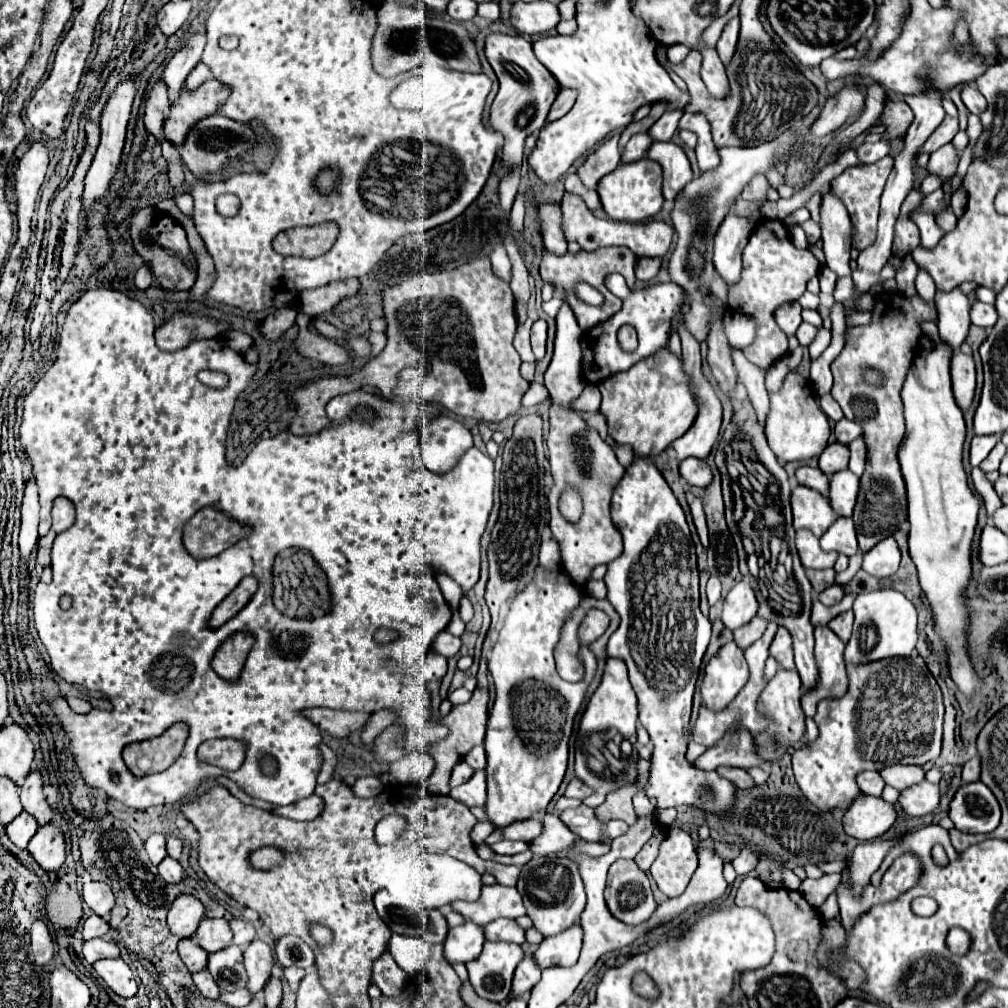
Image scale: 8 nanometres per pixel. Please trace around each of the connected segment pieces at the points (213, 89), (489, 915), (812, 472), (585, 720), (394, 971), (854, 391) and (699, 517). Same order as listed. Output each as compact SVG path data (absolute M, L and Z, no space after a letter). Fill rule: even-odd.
M207 80L197 90L181 90L179 102L173 104L169 118L165 120L165 138L181 148L191 126L205 116L213 116L219 112L219 106L223 106L223 100L227 100L227 90L223 82L219 80Z
M503 884L483 886L481 898L475 902L451 902L451 908L459 912L465 920L473 920L479 926L487 926L489 922L505 916L519 918L525 914L523 900L519 898L517 888L509 888Z
M801 466L801 468L797 470L797 480L799 480L799 484L817 490L817 492L821 492L823 496L829 494L829 476L823 474L819 468Z
M607 658L605 664L605 674L603 680L599 684L599 688L595 690L595 694L591 696L583 716L581 716L581 726L579 726L579 738L593 734L593 732L603 732L603 730L611 730L615 728L623 738L635 742L635 728L637 728L639 708L637 708L637 696L629 684L629 676L627 666L623 660L619 658Z
M385 952L375 964L373 964L373 982L381 988L383 996L393 998L399 996L405 986L407 974L397 966L397 962L391 958L389 952Z
M893 292L875 294L871 324L849 330L845 348L831 364L831 372L835 376L831 396L839 402L845 418L857 422L863 428L863 440L867 444L867 466L865 474L861 476L861 490L853 514L861 552L869 552L877 542L891 536L899 528L901 520L907 520L905 482L901 478L897 462L897 450L905 430L903 400L899 398L899 388L903 388L907 370L911 370L911 362L919 350L919 322L935 318L937 312L933 302L927 304L919 296L907 298ZM865 366L873 366L885 372L887 380L881 388L867 386L861 380Z
M687 492L687 502L689 502L691 514L693 514L693 522L695 522L697 534L699 534L699 538L701 538L703 546L707 548L707 546L709 546L709 530L707 530L707 520L705 520L705 512L703 512L701 498L697 498L693 492Z

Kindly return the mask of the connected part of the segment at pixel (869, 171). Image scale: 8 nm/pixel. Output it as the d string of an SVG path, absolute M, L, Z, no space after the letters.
M885 156L879 162L869 164L869 166L847 168L841 176L837 176L831 182L831 194L835 194L845 204L847 212L851 214L851 222L853 222L853 248L857 248L857 250L865 250L877 238L879 198L881 198L881 192L885 188L885 182L887 182L887 176L891 174L891 170L893 170L893 158Z

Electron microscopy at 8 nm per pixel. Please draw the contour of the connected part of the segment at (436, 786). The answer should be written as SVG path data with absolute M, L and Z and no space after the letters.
M485 658L481 660L479 664L479 674L477 674L477 688L473 692L473 698L467 702L467 704L459 704L459 706L453 706L453 710L449 712L449 716L443 720L443 724L449 728L449 734L431 744L427 748L427 752L433 756L435 760L435 770L433 774L427 778L427 790L431 794L449 794L449 776L451 776L451 770L453 766L463 760L469 750L477 744L483 744L485 740L485 726L487 726L487 706L489 706L489 688L487 688L487 662Z

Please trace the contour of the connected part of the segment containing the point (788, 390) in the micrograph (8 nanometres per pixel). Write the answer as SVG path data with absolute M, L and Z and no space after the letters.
M789 372L783 388L777 394L771 394L771 410L765 428L769 448L775 452L777 458L785 462L809 460L825 450L829 434L829 420L817 406L817 400L809 388L807 378L803 378L799 372Z

